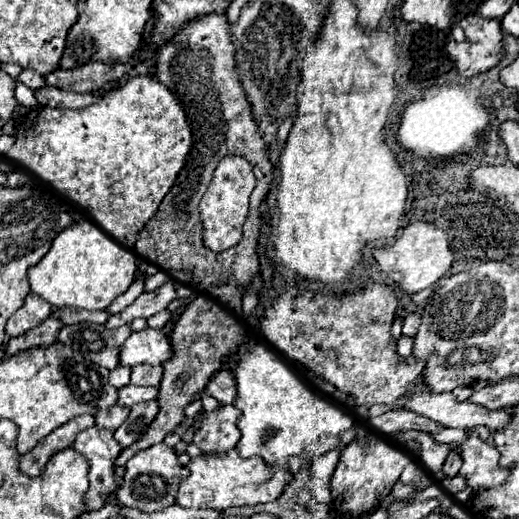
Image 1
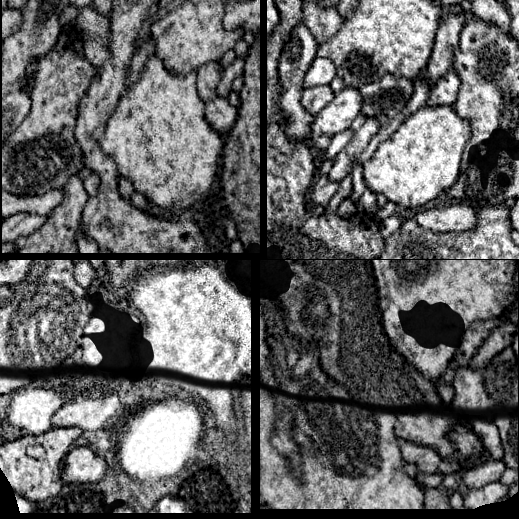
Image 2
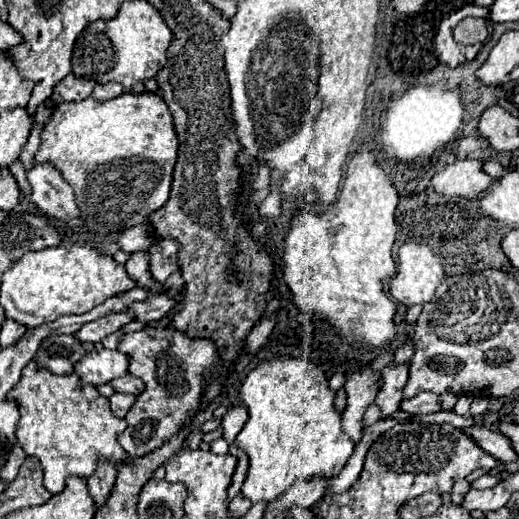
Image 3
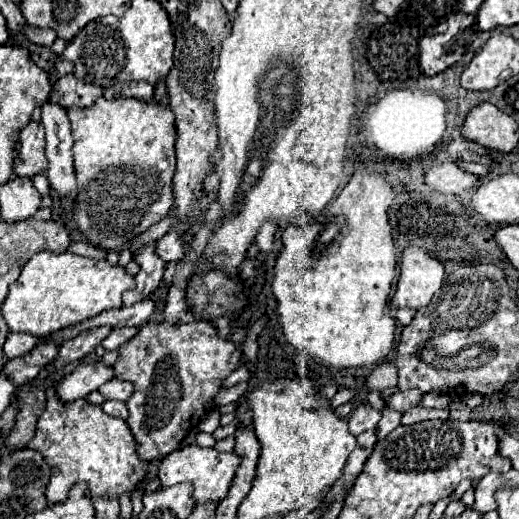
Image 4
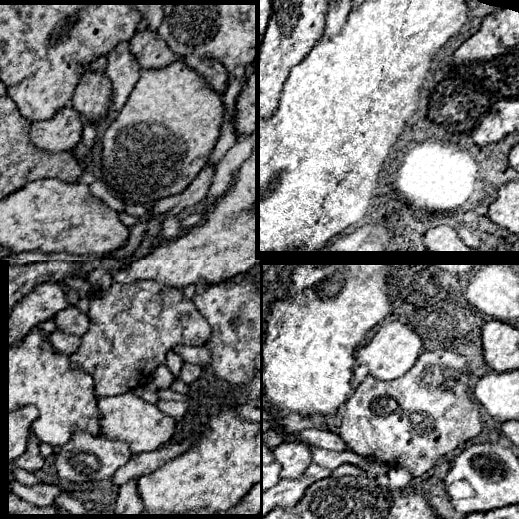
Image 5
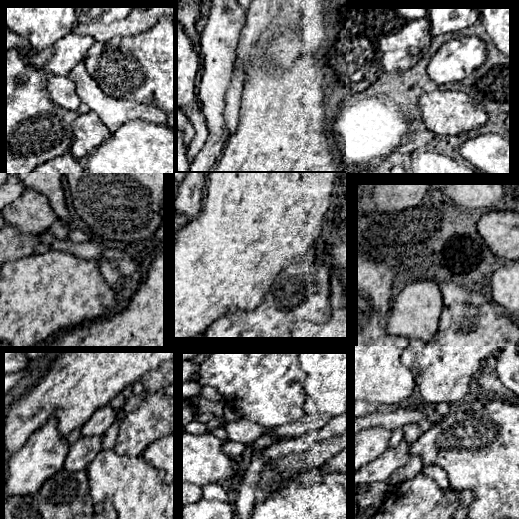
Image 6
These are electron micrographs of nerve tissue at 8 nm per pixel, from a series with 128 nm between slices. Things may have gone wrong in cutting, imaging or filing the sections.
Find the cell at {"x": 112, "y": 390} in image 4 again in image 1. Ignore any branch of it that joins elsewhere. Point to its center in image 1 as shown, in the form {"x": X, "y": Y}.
{"x": 142, "y": 376}

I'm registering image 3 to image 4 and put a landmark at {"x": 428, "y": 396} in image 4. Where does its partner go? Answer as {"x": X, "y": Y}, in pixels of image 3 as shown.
{"x": 430, "y": 398}

